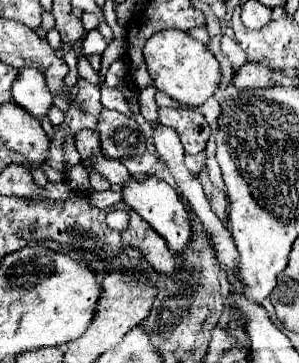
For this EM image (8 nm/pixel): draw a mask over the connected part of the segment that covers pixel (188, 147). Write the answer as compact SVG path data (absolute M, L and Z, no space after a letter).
M160 108L158 120L180 134L186 154L198 154L210 138L210 124L194 108Z

